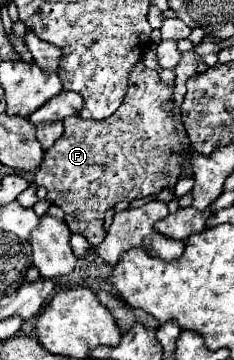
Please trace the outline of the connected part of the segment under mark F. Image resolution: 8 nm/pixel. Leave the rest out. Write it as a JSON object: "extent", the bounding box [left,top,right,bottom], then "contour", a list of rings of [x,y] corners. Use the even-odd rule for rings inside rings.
{"extent":[34,61,194,247],"contour":[[[138,61],[128,77],[128,91],[114,115],[102,121],[82,121],[82,117],[72,115],[64,121],[64,133],[44,153],[44,163],[36,171],[34,183],[48,191],[46,199],[58,205],[64,215],[66,223],[72,233],[84,235],[94,247],[102,243],[106,237],[102,225],[104,215],[122,199],[144,199],[148,195],[158,195],[164,189],[174,189],[182,177],[194,179],[192,173],[192,149],[188,149],[182,141],[184,137],[178,133],[174,125],[172,111],[166,111],[164,105],[174,99],[174,87],[168,87],[156,71],[148,69],[142,61]]]}

